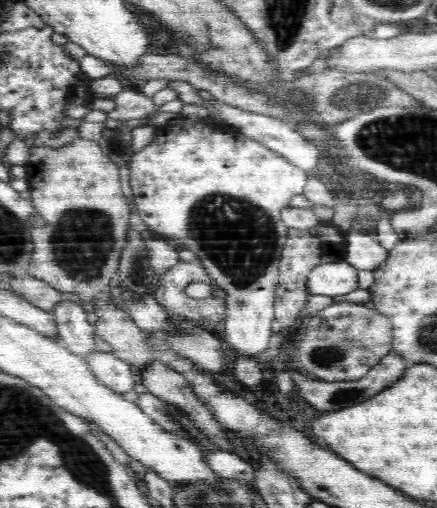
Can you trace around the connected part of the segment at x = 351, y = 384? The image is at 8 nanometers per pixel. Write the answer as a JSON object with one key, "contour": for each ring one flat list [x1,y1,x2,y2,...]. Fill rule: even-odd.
{"contour":[[391,352,384,359,381,359,377,365,374,365,367,375,357,380,329,382,310,377,297,369,291,369,289,372,292,375,294,385,301,392,300,395,311,407,322,412,332,412,345,409,346,407,353,407,357,403,363,403,363,401,382,393,386,388,402,379,402,372,408,366,408,361,403,359,401,355,395,355]]}

